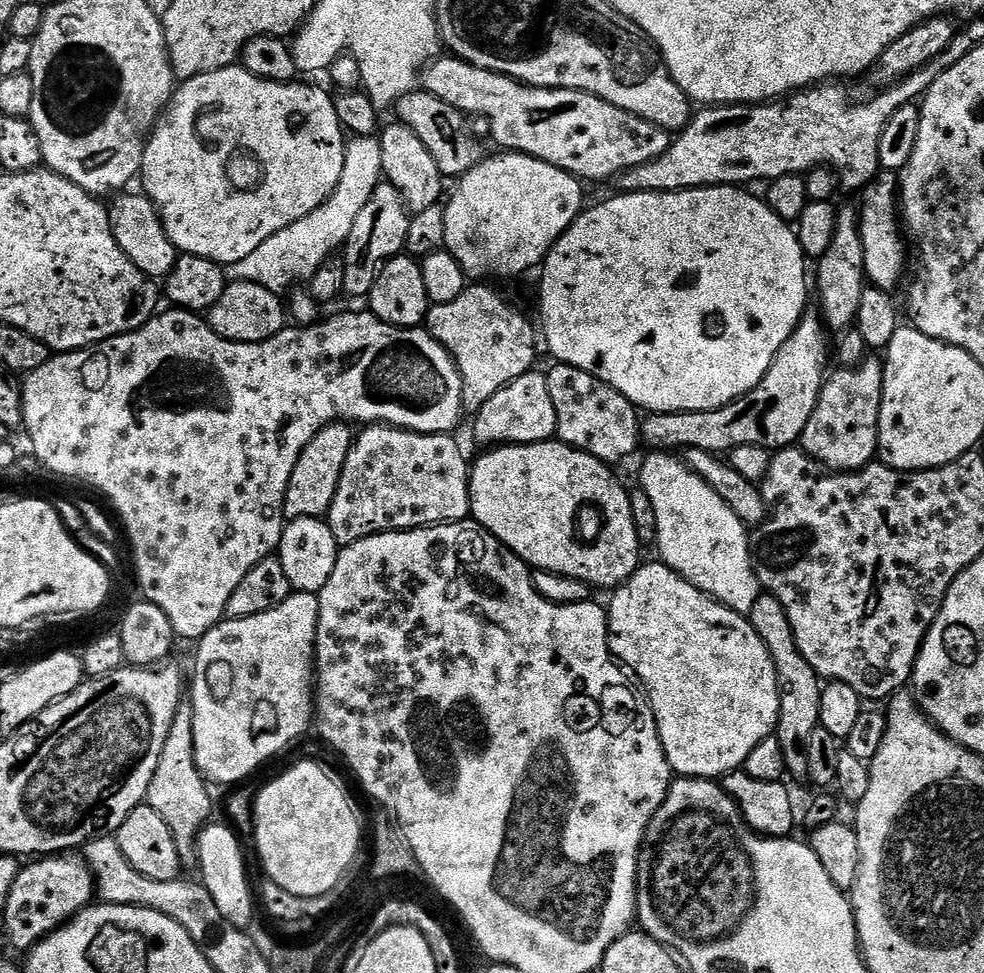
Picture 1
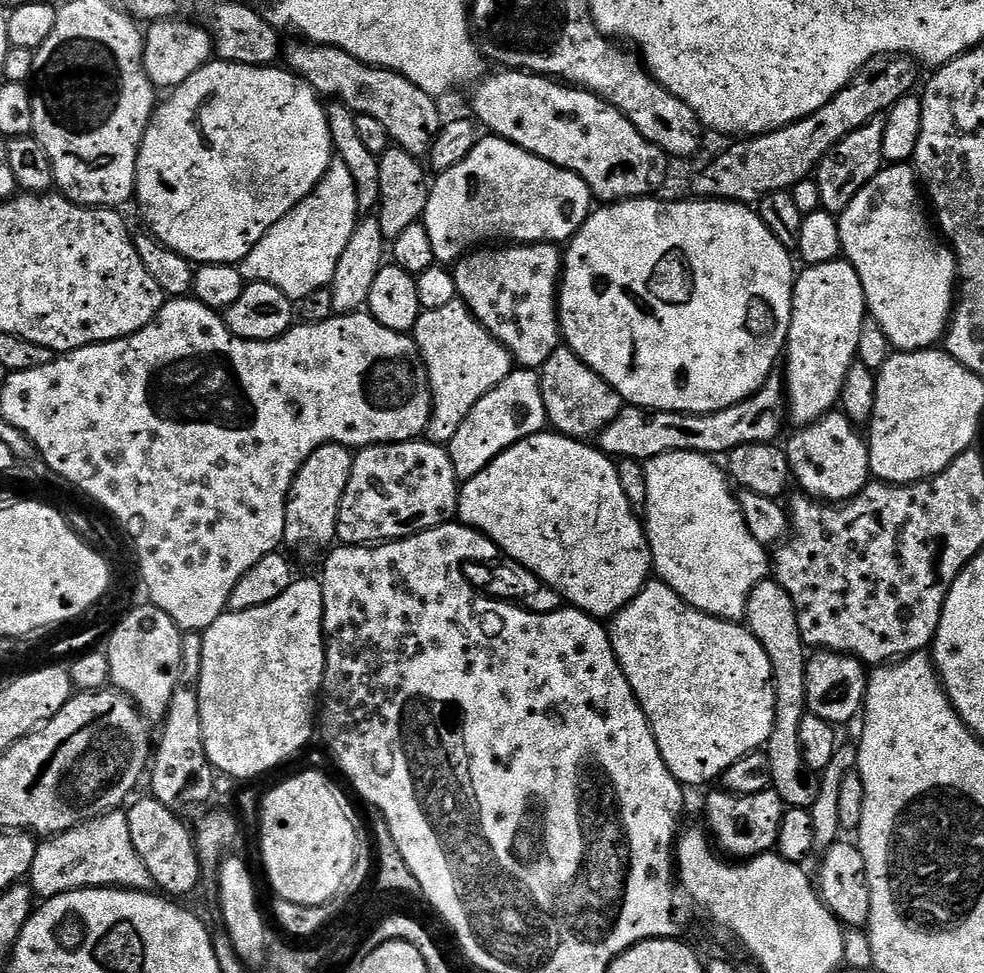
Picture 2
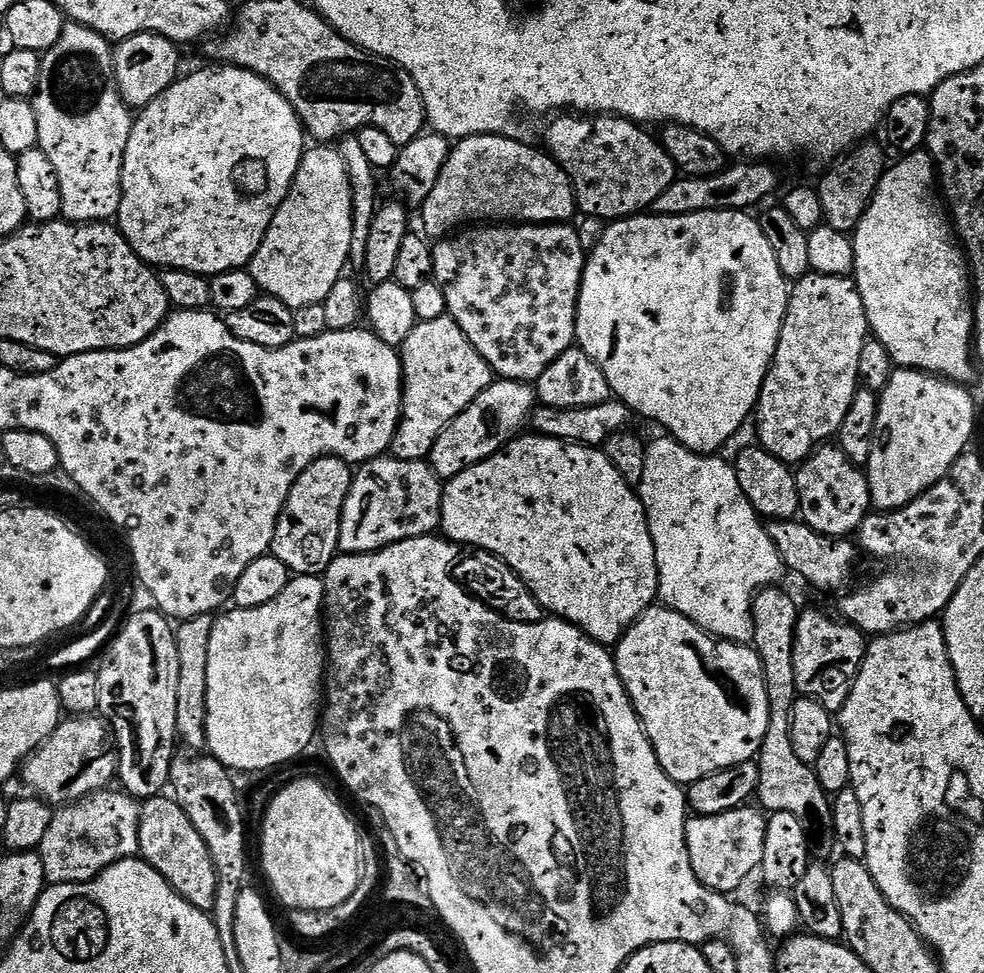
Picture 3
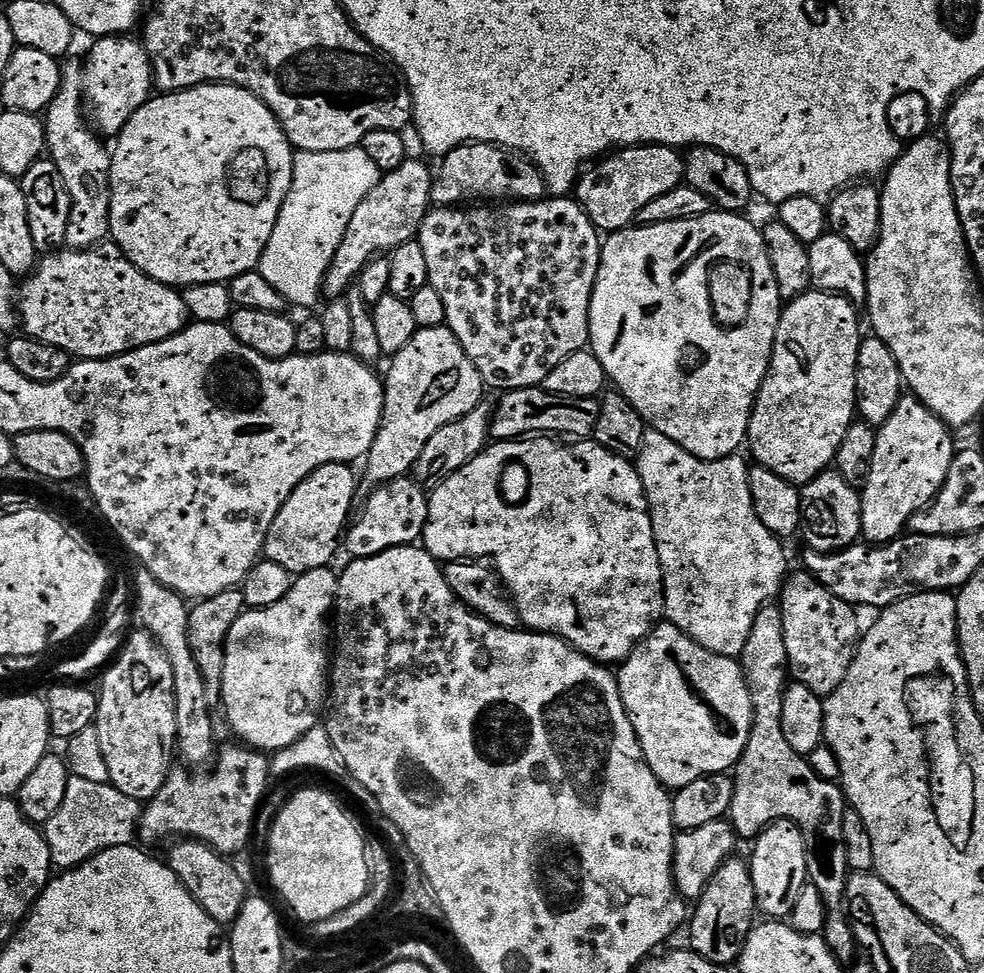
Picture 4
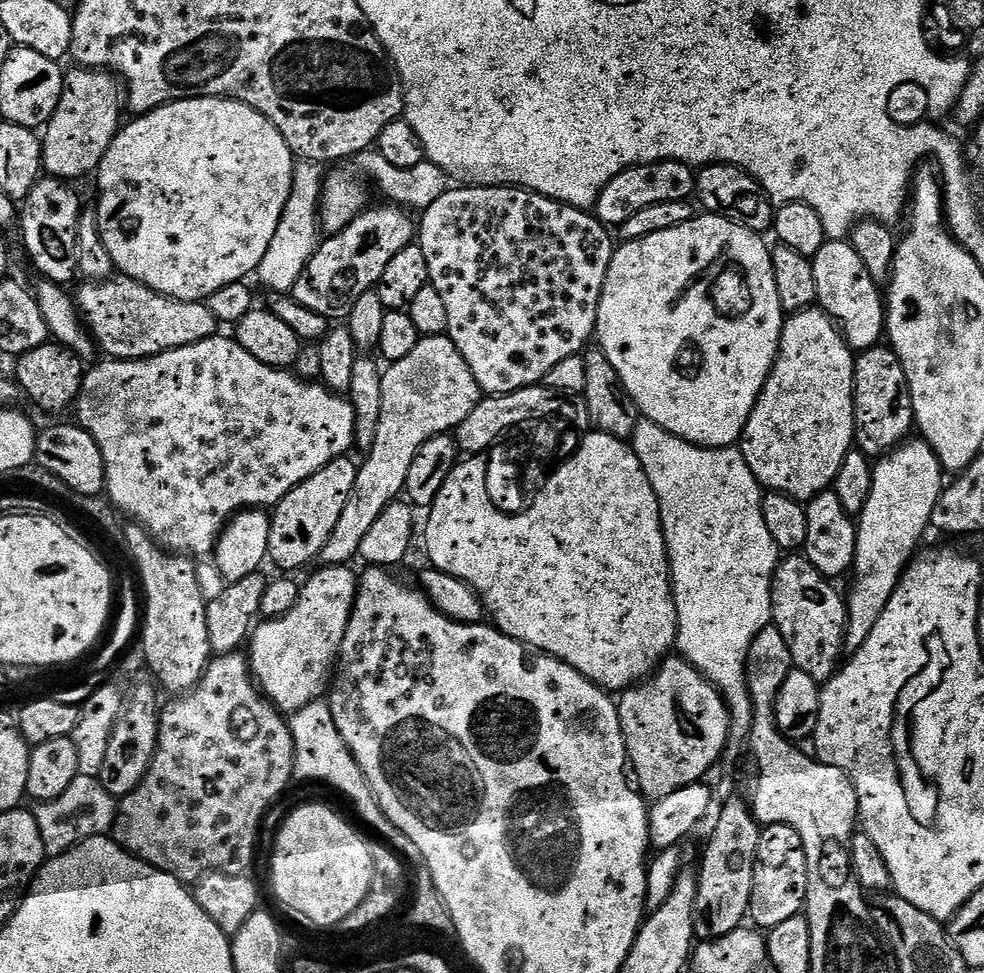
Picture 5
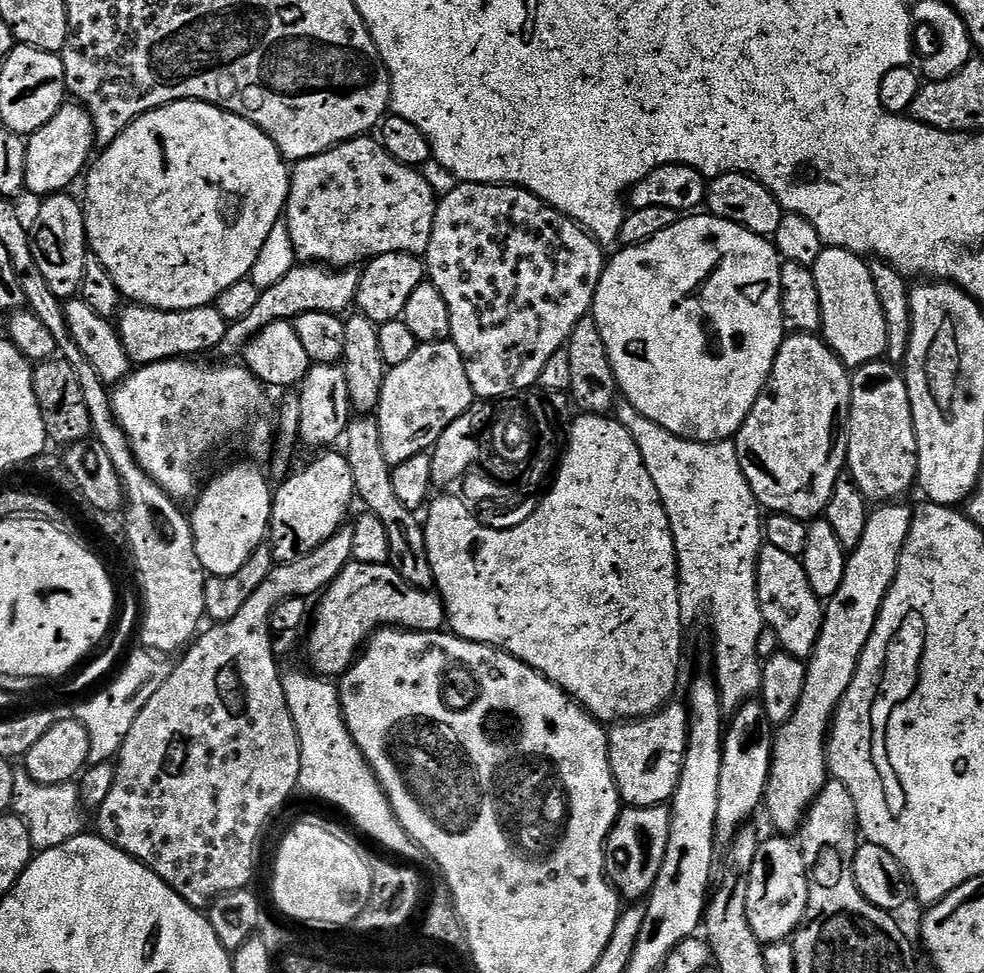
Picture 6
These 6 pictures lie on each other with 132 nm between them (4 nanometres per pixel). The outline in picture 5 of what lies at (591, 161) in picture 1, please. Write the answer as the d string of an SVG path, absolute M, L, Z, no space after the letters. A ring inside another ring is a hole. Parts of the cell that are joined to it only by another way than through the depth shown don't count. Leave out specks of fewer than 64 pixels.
M677 160L639 164L633 168L624 168L614 178L610 178L610 182L606 182L594 205L594 215L605 226L618 226L646 206L654 206L658 202L691 201L695 191L696 172L691 164Z

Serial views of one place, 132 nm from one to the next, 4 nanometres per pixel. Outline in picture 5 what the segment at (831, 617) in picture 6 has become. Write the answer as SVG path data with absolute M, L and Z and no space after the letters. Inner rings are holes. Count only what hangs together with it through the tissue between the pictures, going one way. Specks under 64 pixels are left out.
M923 438L915 439L901 443L883 458L877 459L872 469L870 494L866 498L866 506L860 511L856 520L856 553L852 558L850 569L852 589L849 590L848 594L846 592L848 610L846 632L849 637L863 638L870 634L874 622L882 614L886 602L890 602L894 590L904 575L905 568L913 559L914 553L912 551L919 546L924 531L929 531L932 523L932 511L938 502L942 489L945 487L946 476L934 454L934 450Z

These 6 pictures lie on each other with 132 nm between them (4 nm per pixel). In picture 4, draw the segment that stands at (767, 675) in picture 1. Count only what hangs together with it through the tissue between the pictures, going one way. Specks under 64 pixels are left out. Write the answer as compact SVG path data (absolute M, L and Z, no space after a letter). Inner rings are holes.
M661 622L653 628L649 636L639 644L635 650L624 659L624 663L619 665L618 679L620 681L620 693L622 702L626 706L626 714L636 731L638 742L642 746L644 761L654 770L654 774L669 790L679 790L690 786L690 782L698 782L698 778L703 776L718 776L728 774L735 769L736 764L742 758L746 750L746 742L750 742L750 732L752 730L752 719L754 710L752 709L752 694L748 685L748 677L744 673L743 663L737 657L714 654L706 650L706 646L698 646L694 638L690 638L678 626L667 622Z

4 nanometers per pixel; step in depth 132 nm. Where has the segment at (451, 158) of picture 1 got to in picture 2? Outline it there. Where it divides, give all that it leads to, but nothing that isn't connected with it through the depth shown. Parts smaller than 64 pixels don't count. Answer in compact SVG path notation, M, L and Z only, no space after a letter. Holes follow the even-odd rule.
M296 42L283 49L282 60L296 75L301 76L313 88L317 96L331 98L345 106L357 116L369 116L382 122L388 131L388 139L403 152L424 158L432 151L432 143L440 133L442 117L437 101L426 90L414 86L402 74L388 68L375 68L364 64L358 58L346 54L340 48L325 44Z

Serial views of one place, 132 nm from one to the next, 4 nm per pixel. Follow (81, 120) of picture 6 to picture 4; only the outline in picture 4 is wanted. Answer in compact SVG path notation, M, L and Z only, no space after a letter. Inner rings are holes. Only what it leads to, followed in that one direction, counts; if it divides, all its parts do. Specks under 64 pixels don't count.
M106 36L97 39L95 43L93 43L96 45L88 52L88 64L85 63L83 65L84 95L86 97L87 107L90 109L91 119L94 121L94 124L94 119L96 119L97 125L95 124L95 127L99 129L105 137L109 136L108 138L119 136L122 129L126 126L126 122L130 122L130 118L147 102L154 92L152 59L148 57L148 52L139 39L128 39L132 38Z

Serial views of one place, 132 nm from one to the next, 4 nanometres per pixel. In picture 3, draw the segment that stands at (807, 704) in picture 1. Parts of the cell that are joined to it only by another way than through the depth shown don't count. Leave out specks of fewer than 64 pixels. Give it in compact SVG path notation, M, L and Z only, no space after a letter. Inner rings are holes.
M769 586L761 588L752 598L752 617L754 618L754 638L752 644L760 656L766 678L766 690L770 698L770 722L766 730L766 738L760 747L758 763L760 778L756 787L756 796L761 809L773 812L789 812L805 825L831 825L832 800L825 792L816 773L798 754L794 754L794 746L790 738L788 719L792 713L794 702L798 699L794 682L794 642L796 641L796 619L801 609L796 608L792 596L783 592L783 587Z

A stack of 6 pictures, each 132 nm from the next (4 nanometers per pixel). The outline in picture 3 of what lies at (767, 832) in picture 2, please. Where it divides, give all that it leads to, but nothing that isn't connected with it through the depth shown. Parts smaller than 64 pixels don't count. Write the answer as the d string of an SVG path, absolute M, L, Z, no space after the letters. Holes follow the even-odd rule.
M756 806L726 810L726 814L713 816L689 815L686 822L686 850L690 850L690 866L694 874L698 874L698 882L715 892L733 894L738 891L751 878L752 871L760 868L762 854L766 850L767 826L768 816Z

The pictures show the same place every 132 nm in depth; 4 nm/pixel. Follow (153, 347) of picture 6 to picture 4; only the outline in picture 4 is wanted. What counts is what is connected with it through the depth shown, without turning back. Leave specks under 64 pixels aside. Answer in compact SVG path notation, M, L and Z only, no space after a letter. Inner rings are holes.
M114 242L83 250L56 250L45 256L48 257L37 263L18 288L20 324L34 340L58 346L80 360L108 360L111 356L121 356L123 352L162 342L190 323L183 295L173 285L142 274Z

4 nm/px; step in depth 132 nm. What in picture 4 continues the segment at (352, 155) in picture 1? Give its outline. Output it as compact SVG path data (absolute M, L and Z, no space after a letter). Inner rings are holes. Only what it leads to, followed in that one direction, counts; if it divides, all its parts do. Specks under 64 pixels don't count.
M297 151L293 155L292 185L278 214L278 222L274 222L274 234L270 234L270 242L258 265L262 278L266 278L266 282L270 282L270 286L274 286L274 290L278 290L278 294L282 294L282 298L289 305L312 308L316 303L321 303L326 270L336 257L338 246L342 246L346 226L350 226L350 218L354 218L354 210L358 210L364 197L365 189L360 188L359 174L344 172L344 159L346 156L342 152Z

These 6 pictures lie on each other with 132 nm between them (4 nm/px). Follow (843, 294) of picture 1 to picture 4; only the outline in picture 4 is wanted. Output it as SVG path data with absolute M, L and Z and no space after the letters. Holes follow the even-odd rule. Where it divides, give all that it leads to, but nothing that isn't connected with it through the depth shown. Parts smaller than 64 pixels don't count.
M809 290L797 296L795 300L787 301L780 313L778 330L772 347L772 361L768 363L768 373L756 395L756 405L752 408L746 448L747 451L752 451L751 459L759 467L774 470L774 474L778 474L778 478L786 478L786 482L791 484L806 485L814 478L818 478L818 474L829 471L835 465L838 446L842 446L842 438L846 438L846 430L850 430L850 426L857 419L856 367L858 366L858 350L860 349L862 331L860 332L860 316L856 313L856 308L857 305L853 301L847 300L845 296L838 296L834 292Z

